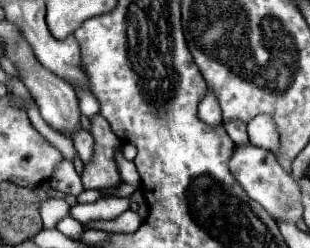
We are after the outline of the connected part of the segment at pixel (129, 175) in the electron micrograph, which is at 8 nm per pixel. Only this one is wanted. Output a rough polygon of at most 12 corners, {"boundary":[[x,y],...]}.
{"boundary":[[118,151],[118,169],[122,181],[138,185],[140,177],[132,161]]}

